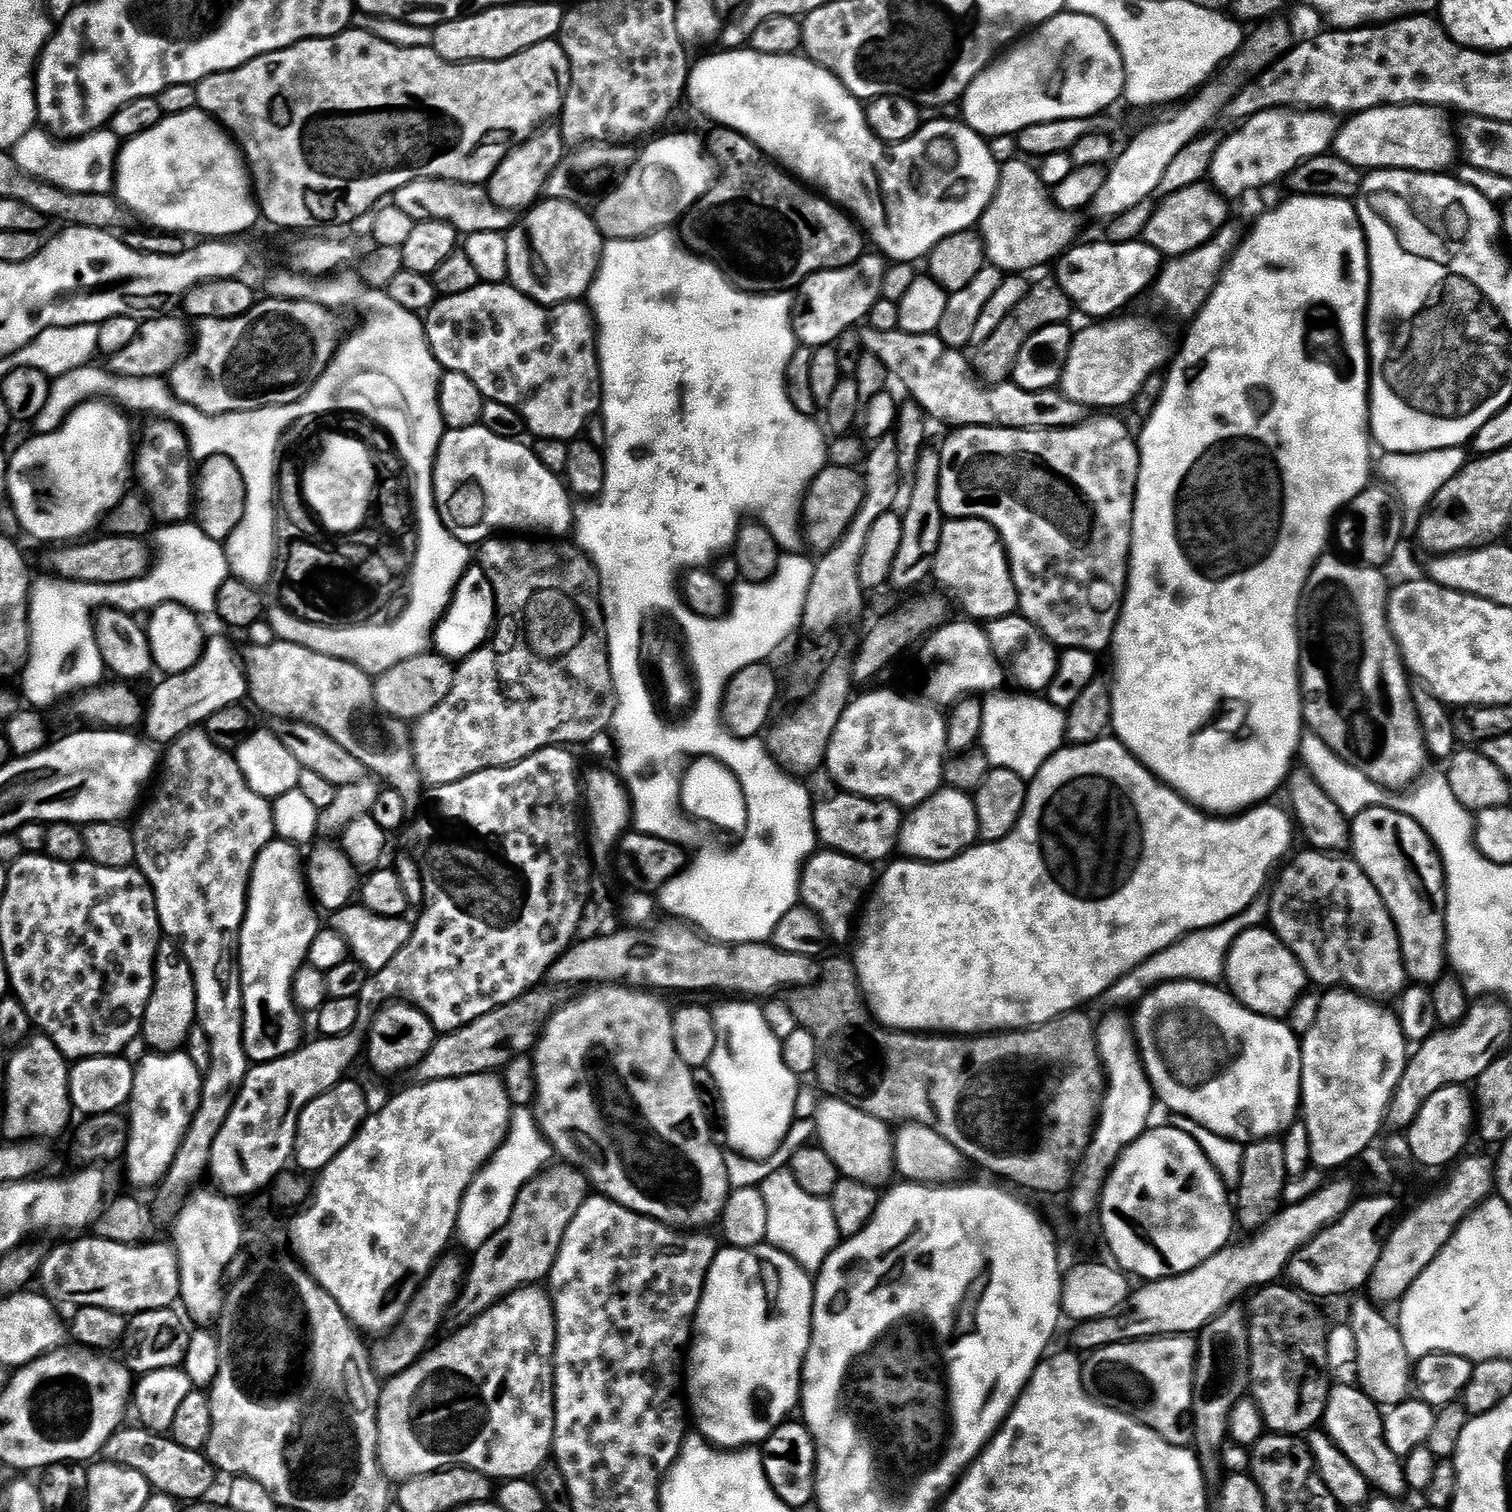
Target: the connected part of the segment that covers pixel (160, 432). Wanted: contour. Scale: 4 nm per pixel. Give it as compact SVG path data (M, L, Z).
M165 418L149 426L136 456L136 472L140 475L142 492L150 505L151 515L157 521L160 519L161 525L183 524L193 515L194 460L190 455L188 437L179 424Z

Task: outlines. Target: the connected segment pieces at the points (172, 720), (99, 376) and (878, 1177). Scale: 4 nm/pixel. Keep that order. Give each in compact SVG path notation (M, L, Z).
M209 639L199 664L171 678L164 678L160 689L152 696L152 705L147 705L142 727L152 736L179 738L189 728L203 725L207 717L227 704L241 703L248 695L248 673L241 653L236 653L224 640Z
M98 364L79 367L57 377L51 383L50 394L44 407L35 415L34 429L39 435L56 432L64 424L73 408L97 400L109 400L117 405L127 404L132 410L156 408L160 398L168 394L167 383L161 377L119 376L109 369L102 370Z
M824 1098L820 1104L820 1109L814 1112L814 1117L819 1147L823 1148L826 1154L830 1154L830 1158L837 1170L840 1171L841 1177L873 1186L889 1183L887 1180L896 1172L896 1141L893 1129L889 1125L885 1124L883 1120L858 1110L847 1100L839 1098Z

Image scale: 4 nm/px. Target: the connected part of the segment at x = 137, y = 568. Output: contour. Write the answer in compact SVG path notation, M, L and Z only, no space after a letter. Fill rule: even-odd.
M104 534L101 540L89 539L69 546L60 546L48 556L48 564L55 575L81 586L93 584L125 584L148 575L154 564L154 552L139 536L115 536ZM88 543L89 544L84 544Z

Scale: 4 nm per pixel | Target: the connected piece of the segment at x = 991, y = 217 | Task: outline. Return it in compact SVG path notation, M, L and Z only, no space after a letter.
M1019 159L1003 161L1000 170L1000 185L978 225L978 232L984 241L987 259L1005 274L1028 274L1031 268L1040 268L1043 264L1048 263L1051 265L1077 243L1076 235L1080 232L1078 218L1080 216L1075 211L1060 208L1049 185L1040 180L1039 171L1033 165L1031 168L1028 165L1031 163L1027 159Z

